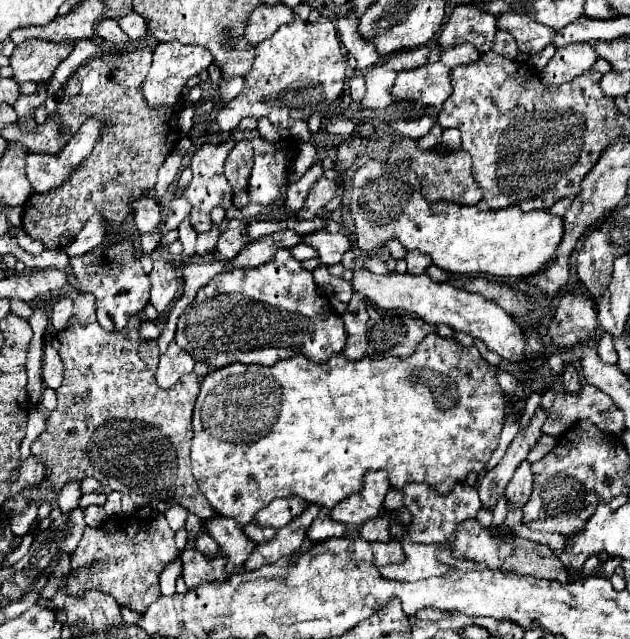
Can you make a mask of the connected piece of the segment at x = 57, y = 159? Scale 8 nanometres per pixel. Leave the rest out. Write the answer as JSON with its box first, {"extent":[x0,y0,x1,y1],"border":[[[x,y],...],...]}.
{"extent":[27,115,105,193],"border":[[[91,115],[87,117],[87,121],[77,129],[77,133],[69,139],[69,143],[59,151],[59,155],[53,155],[53,153],[27,153],[29,161],[27,161],[27,177],[31,181],[31,193],[45,193],[49,189],[55,189],[57,185],[63,185],[75,169],[81,167],[81,163],[89,157],[89,153],[93,151],[95,143],[101,139],[103,135],[103,129],[105,129],[105,121],[101,121],[97,115]]]}

